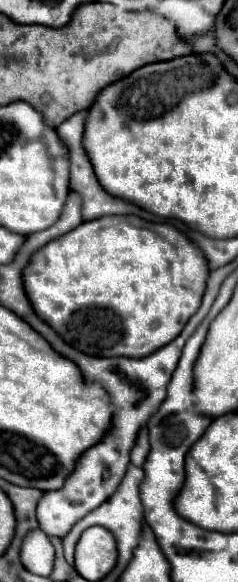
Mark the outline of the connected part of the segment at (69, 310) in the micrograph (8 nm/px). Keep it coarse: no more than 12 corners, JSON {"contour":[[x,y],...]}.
{"contour":[[104,216],[32,254],[34,312],[88,356],[182,332],[208,266],[170,224]]}

